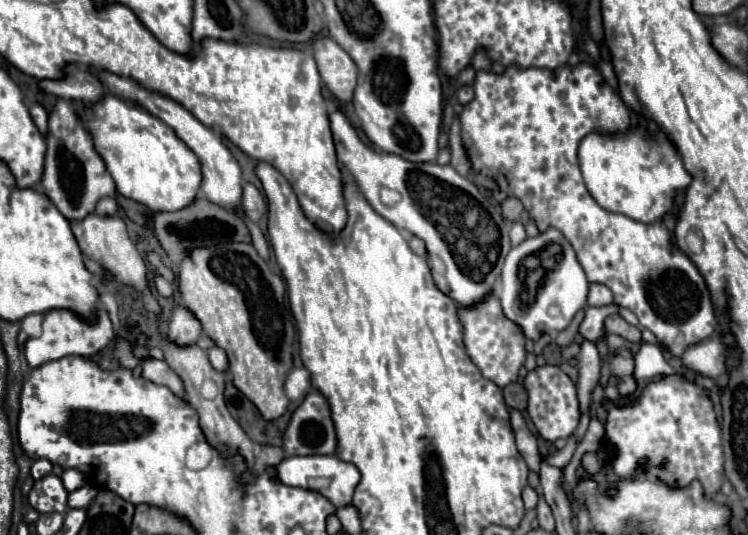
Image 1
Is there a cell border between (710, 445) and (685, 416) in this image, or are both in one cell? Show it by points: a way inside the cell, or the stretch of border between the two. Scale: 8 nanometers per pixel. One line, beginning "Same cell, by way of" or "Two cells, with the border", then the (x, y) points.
Same cell, by way of (708, 441)

